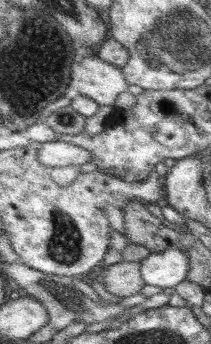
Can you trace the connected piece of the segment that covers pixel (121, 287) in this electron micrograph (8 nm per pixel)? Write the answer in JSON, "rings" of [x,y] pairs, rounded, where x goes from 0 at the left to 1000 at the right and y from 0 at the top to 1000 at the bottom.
{"rings":[[[578,759],[493,773],[483,805],[502,846],[573,866],[664,852],[692,828],[664,794],[664,762]]]}

